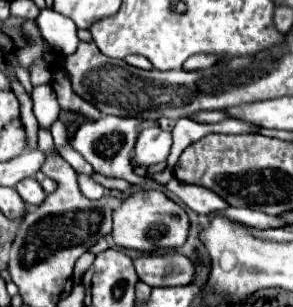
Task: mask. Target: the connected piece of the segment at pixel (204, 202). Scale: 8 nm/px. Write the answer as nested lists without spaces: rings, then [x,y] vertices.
[[[172,179],[166,183],[166,189],[172,191],[176,197],[180,197],[184,205],[188,205],[192,211],[196,211],[200,215],[224,211],[228,207],[228,203],[224,203],[224,199],[220,199],[218,195],[214,195],[212,191],[208,191],[206,187],[200,187],[200,185],[186,185],[186,183],[180,183],[178,179]]]

